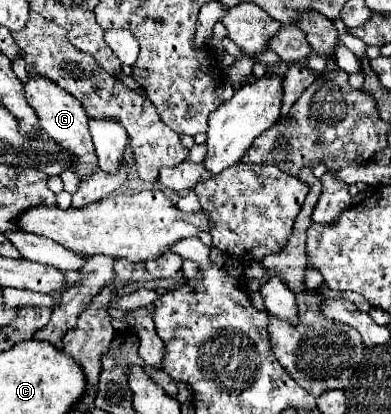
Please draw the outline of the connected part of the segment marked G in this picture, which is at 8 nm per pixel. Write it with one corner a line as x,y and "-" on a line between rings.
35,76
25,84
25,98
37,112
41,128
47,132
47,136
53,138
63,150
73,154
73,170
81,178
95,174
99,170
99,164
97,164
97,154
95,154
91,134
89,134
89,116
85,114
85,108
81,106
81,102
73,98
69,92
65,92
63,88
59,88
57,84
53,84
51,80
41,76

